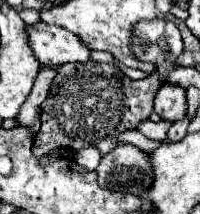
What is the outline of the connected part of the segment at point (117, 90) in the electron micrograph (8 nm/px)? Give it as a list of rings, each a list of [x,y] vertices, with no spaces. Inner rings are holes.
[[[143,20],[135,26],[133,38],[129,42],[131,51],[138,60],[155,62],[159,68],[153,76],[143,80],[129,80],[117,66],[113,64],[63,64],[57,68],[57,78],[51,86],[47,100],[41,106],[41,130],[33,142],[35,156],[47,156],[53,150],[81,150],[87,146],[95,146],[101,154],[117,148],[117,136],[125,130],[133,130],[141,120],[149,118],[153,112],[153,98],[157,90],[165,82],[165,76],[176,68],[176,59],[181,56],[184,45],[179,28],[171,20]],[[165,36],[171,52],[163,54],[157,46],[157,40]],[[147,46],[147,48],[143,48]]]

